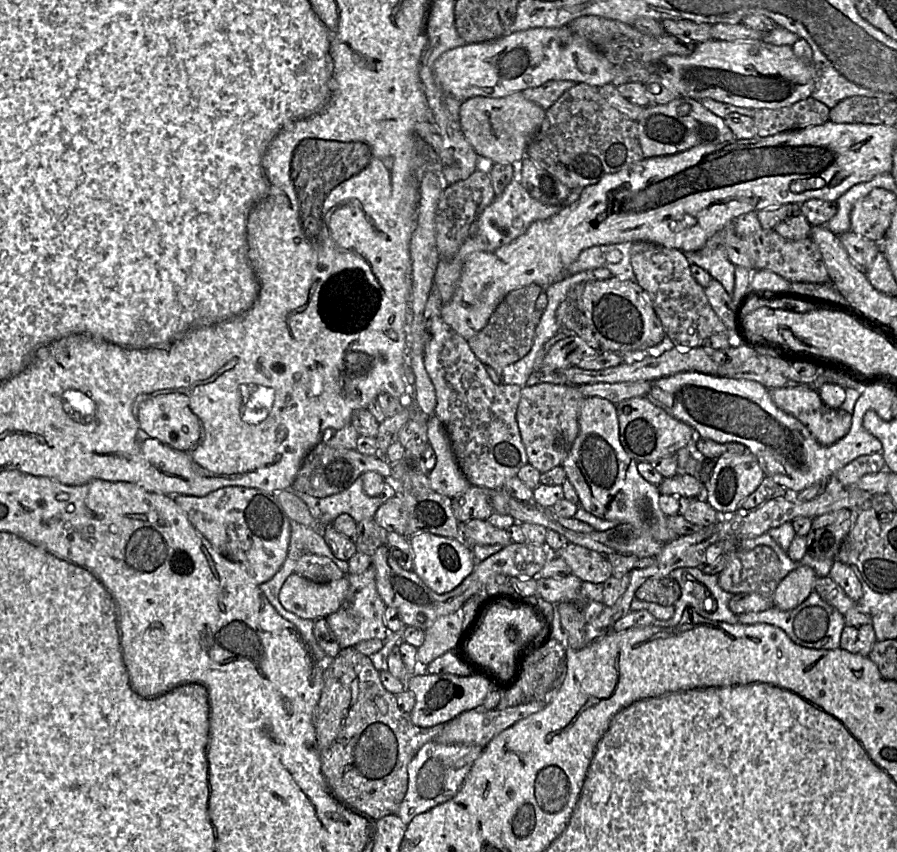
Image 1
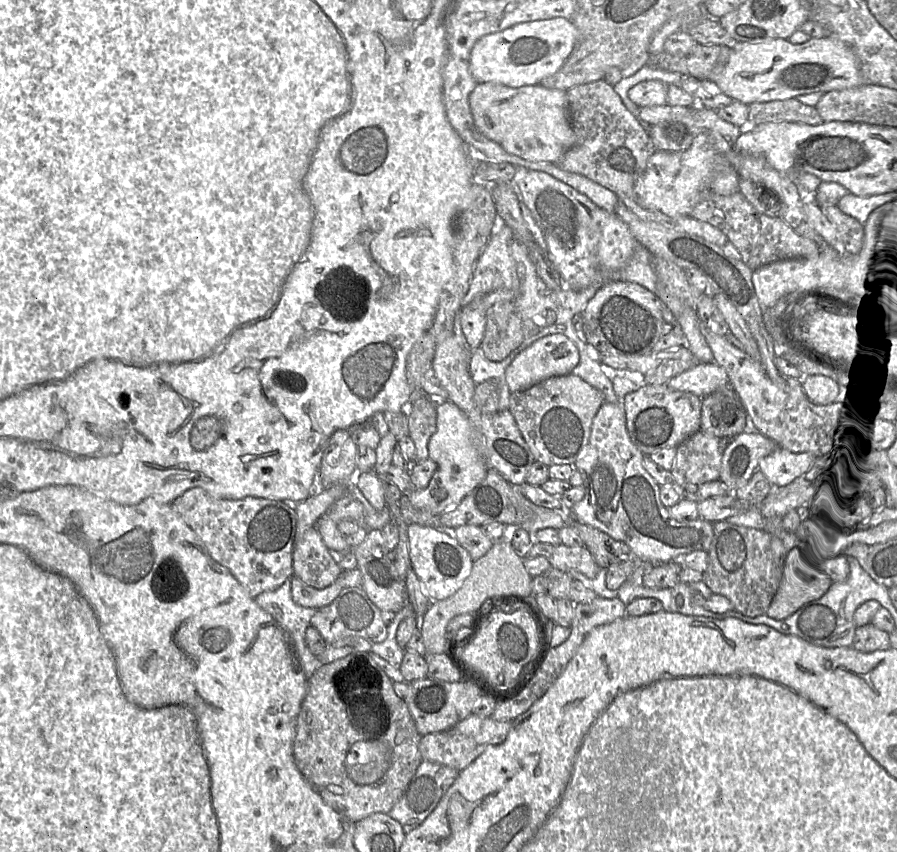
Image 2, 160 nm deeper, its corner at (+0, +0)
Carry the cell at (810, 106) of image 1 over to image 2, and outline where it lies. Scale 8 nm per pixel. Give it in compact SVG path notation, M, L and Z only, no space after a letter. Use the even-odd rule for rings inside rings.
M797 99L753 103L749 108L749 124L752 126L780 122L808 125L825 123L816 107L805 105Z

